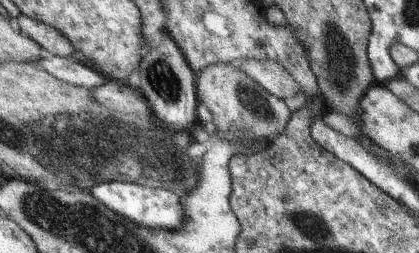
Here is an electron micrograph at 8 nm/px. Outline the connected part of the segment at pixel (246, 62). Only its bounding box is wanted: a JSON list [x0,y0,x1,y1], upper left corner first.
[235,58,300,98]

